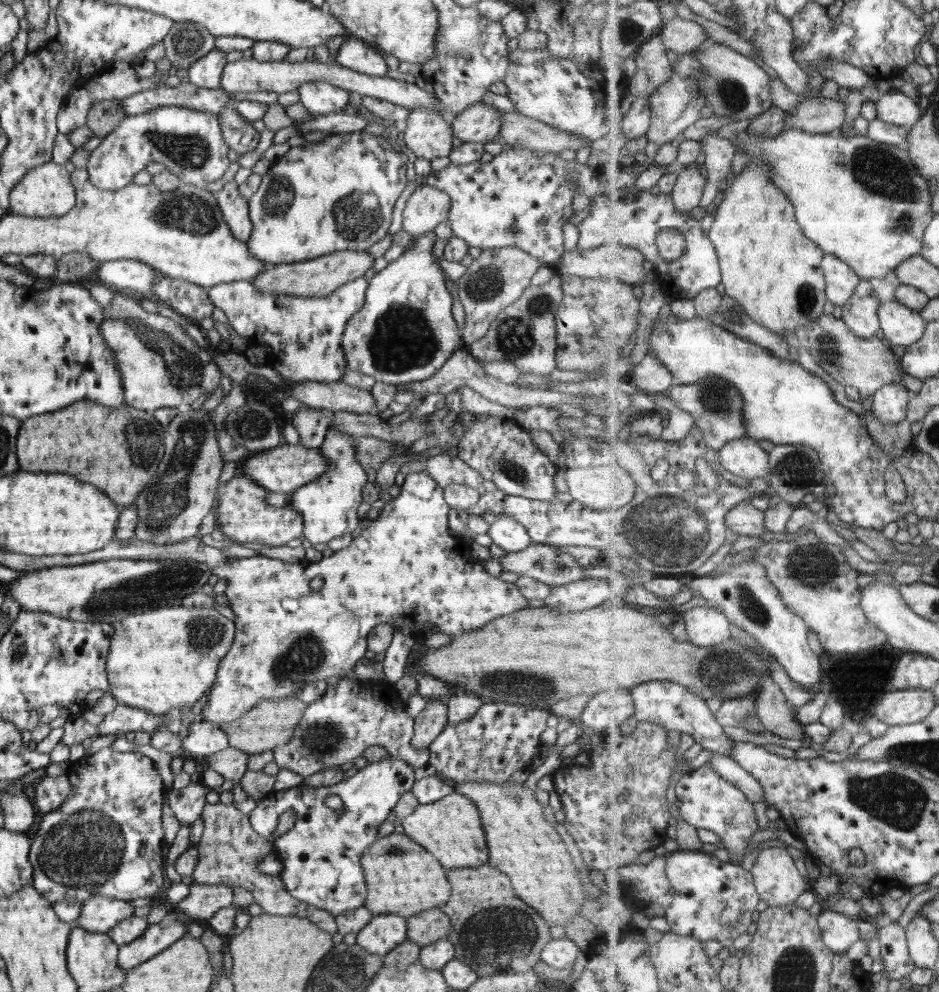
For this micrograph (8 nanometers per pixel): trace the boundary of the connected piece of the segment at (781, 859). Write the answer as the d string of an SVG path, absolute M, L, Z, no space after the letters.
M770 847L760 852L751 871L755 874L762 899L770 906L784 907L798 902L802 894L813 890L813 881L804 876L787 847Z

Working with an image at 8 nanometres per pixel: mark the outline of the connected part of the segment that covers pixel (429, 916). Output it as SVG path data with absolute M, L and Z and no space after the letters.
M440 908L426 910L407 920L407 939L421 947L448 938L451 932L450 918Z

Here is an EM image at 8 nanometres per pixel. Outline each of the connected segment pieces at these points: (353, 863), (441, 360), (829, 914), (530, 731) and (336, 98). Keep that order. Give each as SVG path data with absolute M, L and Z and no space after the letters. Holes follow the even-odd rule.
M388 756L378 762L368 762L354 776L331 786L311 788L302 784L285 791L273 790L257 801L249 820L260 836L268 838L276 832L281 814L286 810L296 812L293 828L280 836L274 834L274 852L283 866L278 875L294 899L330 912L336 918L345 911L365 907L367 890L360 863L362 854L379 839L377 828L392 814L402 794L411 791L414 781L414 770L406 760ZM330 794L340 796L344 804L339 817L324 805Z
M434 232L414 237L412 245L406 251L370 279L364 305L350 317L342 335L342 352L349 370L372 376L378 382L400 386L434 376L454 351L466 348L458 324L452 317L454 300L447 291L440 267L441 259L432 254L436 240Z
M828 909L819 917L825 933L825 942L838 953L846 953L862 938L860 924L838 910Z
M487 703L474 717L459 723L448 723L429 746L428 764L456 783L506 782L516 770L527 769L539 754L540 734L546 730L548 710L531 706Z
M323 81L303 83L298 89L302 104L311 114L327 115L349 110L350 92Z

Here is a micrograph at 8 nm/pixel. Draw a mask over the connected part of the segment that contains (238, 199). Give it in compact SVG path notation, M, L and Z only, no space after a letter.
M234 185L218 191L216 197L223 220L230 227L234 238L247 242L253 227L249 216L249 201L240 195Z

